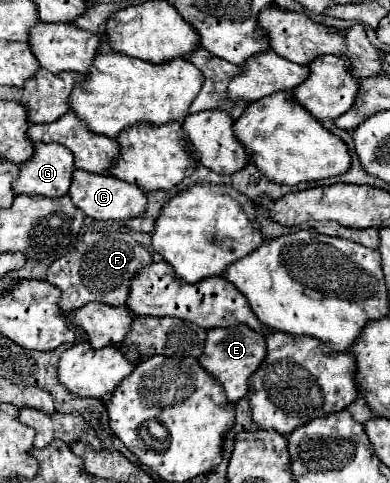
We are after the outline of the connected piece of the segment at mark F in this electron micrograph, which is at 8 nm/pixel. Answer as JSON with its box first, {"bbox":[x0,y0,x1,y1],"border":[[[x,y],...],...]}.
{"bbox":[47,231,153,311],"border":[[[91,231],[89,239],[79,241],[73,251],[69,251],[59,261],[51,263],[51,267],[47,269],[47,281],[61,291],[59,307],[63,311],[79,309],[79,307],[83,307],[83,305],[87,305],[91,301],[105,303],[105,305],[123,305],[125,299],[127,299],[127,293],[129,293],[129,281],[131,281],[131,277],[135,277],[135,273],[139,273],[139,269],[143,269],[143,267],[147,267],[151,263],[153,263],[153,255],[147,249],[143,249],[129,233]]]}

